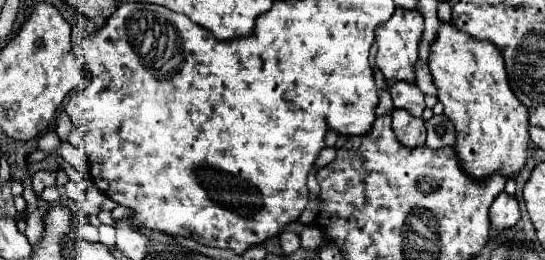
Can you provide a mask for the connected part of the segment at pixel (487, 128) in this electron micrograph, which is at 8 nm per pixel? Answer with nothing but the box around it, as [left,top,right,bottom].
[429,22,529,180]

